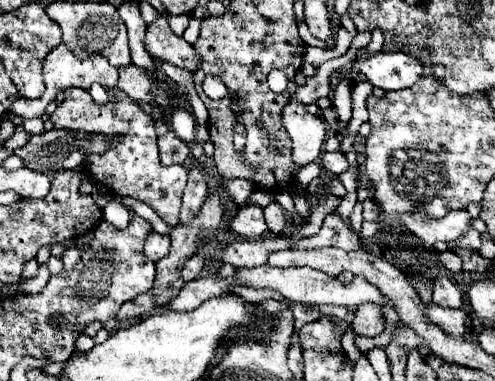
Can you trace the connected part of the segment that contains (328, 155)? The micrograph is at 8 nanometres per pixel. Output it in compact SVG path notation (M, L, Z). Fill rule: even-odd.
M325 152L321 156L321 166L339 176L349 168L349 162L347 162L345 154L341 154L341 152Z

